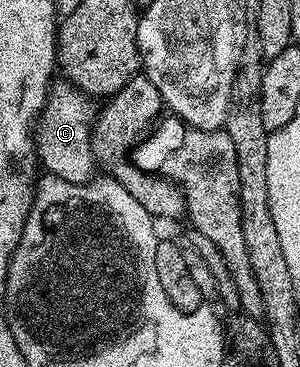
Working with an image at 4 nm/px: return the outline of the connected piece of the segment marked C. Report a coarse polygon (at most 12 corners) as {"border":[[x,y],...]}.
{"border":[[76,85],[52,87],[34,127],[47,175],[88,183],[96,103]]}

